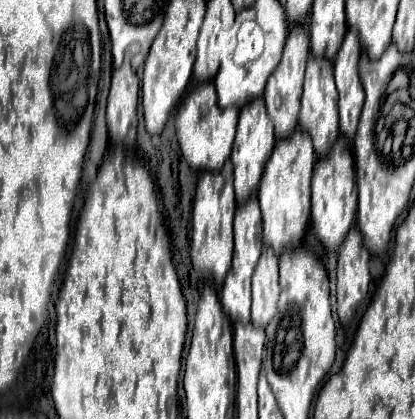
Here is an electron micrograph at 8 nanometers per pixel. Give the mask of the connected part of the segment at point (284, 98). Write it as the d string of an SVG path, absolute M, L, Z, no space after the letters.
M304 27L300 29L290 29L288 39L286 39L286 47L284 47L284 55L280 65L276 67L276 71L272 73L272 77L268 79L266 85L266 109L268 109L268 117L272 121L276 139L288 139L296 125L298 125L298 111L300 111L300 97L302 97L302 83L304 83L304 71L306 71L306 61L310 57L310 37L304 31Z

